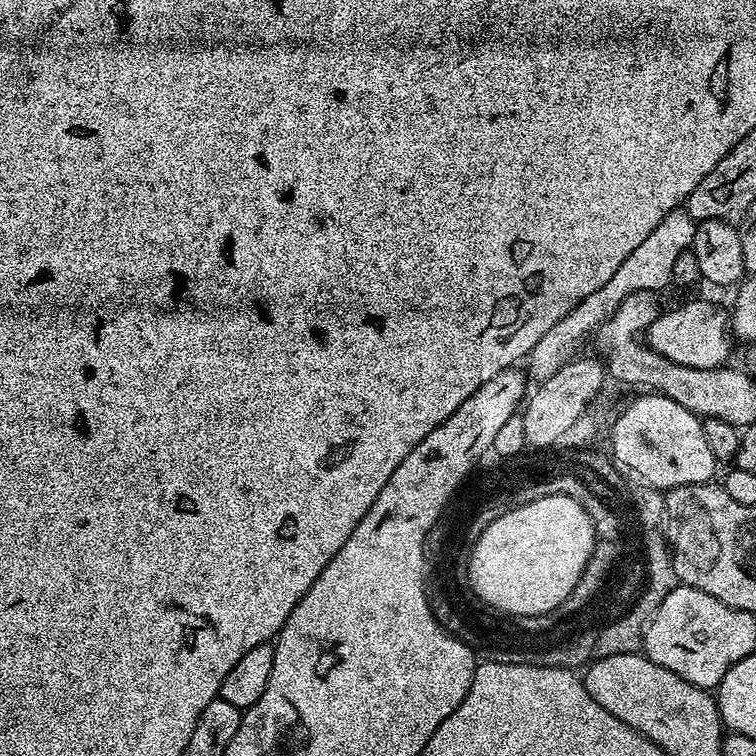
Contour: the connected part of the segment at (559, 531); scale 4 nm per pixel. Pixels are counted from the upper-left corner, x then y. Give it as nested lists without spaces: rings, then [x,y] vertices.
[[[542,497],[491,521],[470,549],[468,583],[477,601],[509,616],[547,615],[570,594],[597,542],[596,531],[573,498]]]

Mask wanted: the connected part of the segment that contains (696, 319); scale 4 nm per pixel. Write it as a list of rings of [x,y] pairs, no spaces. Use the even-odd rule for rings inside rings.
[[[688,300],[685,304],[680,304],[677,308],[672,308],[651,320],[652,317],[646,324],[646,344],[652,351],[662,354],[662,358],[691,368],[722,368],[729,363],[728,355],[732,352],[732,344],[734,345],[733,337],[730,335],[730,316],[718,305],[711,304],[708,300]]]

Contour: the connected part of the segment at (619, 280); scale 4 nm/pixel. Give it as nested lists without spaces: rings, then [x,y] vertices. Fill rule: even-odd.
[[[685,207],[675,208],[662,218],[661,222],[650,232],[645,239],[626,258],[614,276],[610,278],[601,290],[593,292],[589,297],[582,300],[561,322],[558,322],[553,329],[535,344],[535,348],[529,353],[526,365],[528,364],[529,375],[535,377],[535,381],[542,381],[554,374],[555,370],[561,368],[566,361],[573,359],[577,353],[576,349],[584,340],[588,339],[608,321],[614,314],[614,310],[621,305],[626,298],[634,295],[645,294],[652,290],[658,290],[671,283],[674,262],[684,251],[691,249],[694,234],[696,233],[697,221],[690,218],[690,214]]]

